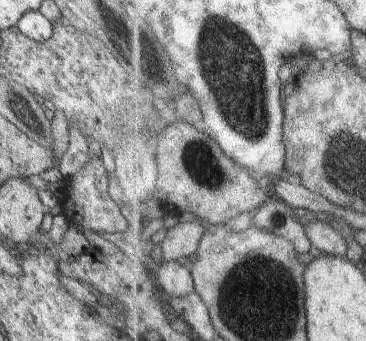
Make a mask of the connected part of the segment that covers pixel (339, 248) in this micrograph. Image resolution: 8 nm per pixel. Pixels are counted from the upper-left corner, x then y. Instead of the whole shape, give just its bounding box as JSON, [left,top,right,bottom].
[308,219,350,254]

